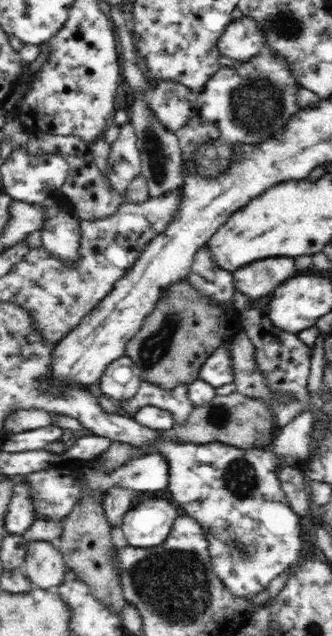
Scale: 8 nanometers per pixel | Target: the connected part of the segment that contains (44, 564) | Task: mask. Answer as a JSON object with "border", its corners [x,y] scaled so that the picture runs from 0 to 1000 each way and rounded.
{"border":[[[87,851],[81,865],[57,899],[81,906],[105,923],[145,929],[190,917],[205,896],[163,854]]]}

